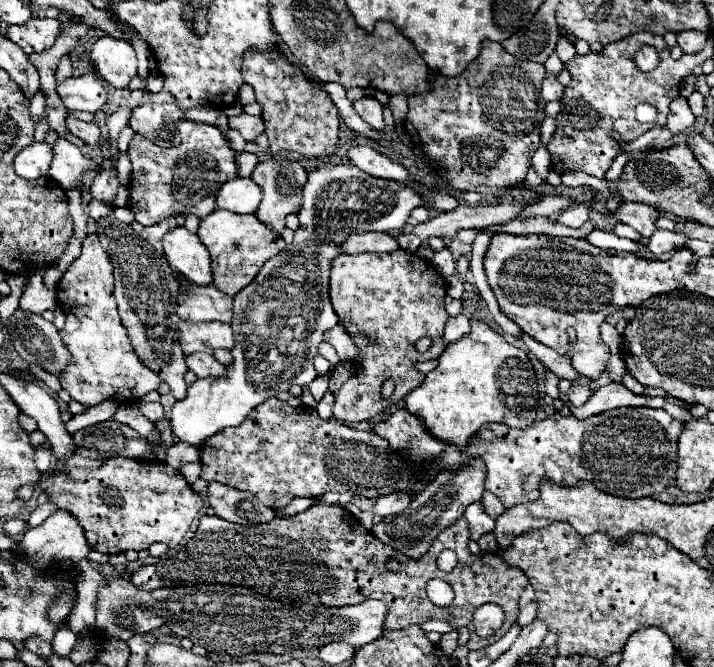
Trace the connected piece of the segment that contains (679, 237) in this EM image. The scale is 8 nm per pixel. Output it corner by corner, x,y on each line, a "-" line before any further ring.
655,231
649,237
647,245
655,255
661,255
661,253
669,253
669,251
683,247
683,243
687,243
687,241
689,241
689,237
681,231

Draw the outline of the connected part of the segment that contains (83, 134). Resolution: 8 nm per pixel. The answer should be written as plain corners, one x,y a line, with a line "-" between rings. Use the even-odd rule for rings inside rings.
69,117
67,119
67,129
73,135
77,135
79,139
83,139
91,147
99,147
101,145
101,129
99,129
97,123
85,123
85,121

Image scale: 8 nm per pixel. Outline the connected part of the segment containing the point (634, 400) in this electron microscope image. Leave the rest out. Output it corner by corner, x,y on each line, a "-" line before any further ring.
611,381
609,385
597,389
595,395
583,407
571,407
571,413
577,419
585,419
585,417
615,409
615,407
641,407
641,405
647,405
649,399
651,399
649,395
637,395
629,391
623,383

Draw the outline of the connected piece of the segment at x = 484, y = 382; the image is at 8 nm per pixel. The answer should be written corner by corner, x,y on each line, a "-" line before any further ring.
471,319
471,331
439,355
437,367
405,397
407,411
419,415
437,439
465,447
483,423
507,423
525,429
537,415
537,377
523,349
507,343
483,319

